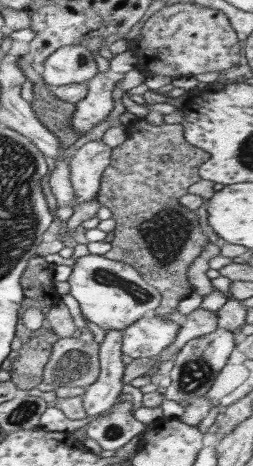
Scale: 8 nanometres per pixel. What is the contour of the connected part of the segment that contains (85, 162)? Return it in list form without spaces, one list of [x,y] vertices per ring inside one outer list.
[[[94,140],[80,146],[69,158],[70,184],[76,196],[72,210],[79,202],[96,198],[101,174],[110,164],[111,151],[104,141]]]

